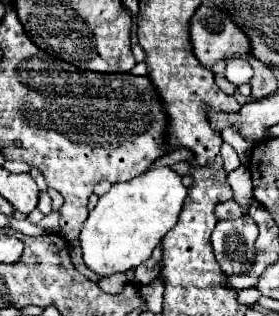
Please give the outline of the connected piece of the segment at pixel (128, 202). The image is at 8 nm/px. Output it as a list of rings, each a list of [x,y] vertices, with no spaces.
[[[171,166],[151,168],[129,182],[117,182],[103,194],[89,218],[83,224],[79,242],[83,248],[83,262],[99,276],[125,272],[145,262],[161,238],[175,226],[183,208],[187,188],[181,176]]]

